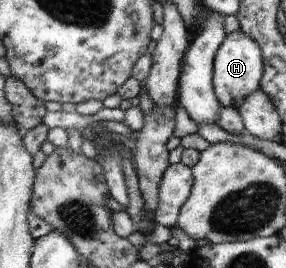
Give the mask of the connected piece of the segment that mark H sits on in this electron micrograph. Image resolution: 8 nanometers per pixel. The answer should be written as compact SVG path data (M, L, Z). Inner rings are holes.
M242 31L227 34L220 48L216 51L213 68L214 92L222 106L236 109L248 95L260 90L263 72L266 69L262 49L255 40L252 40L252 37Z

